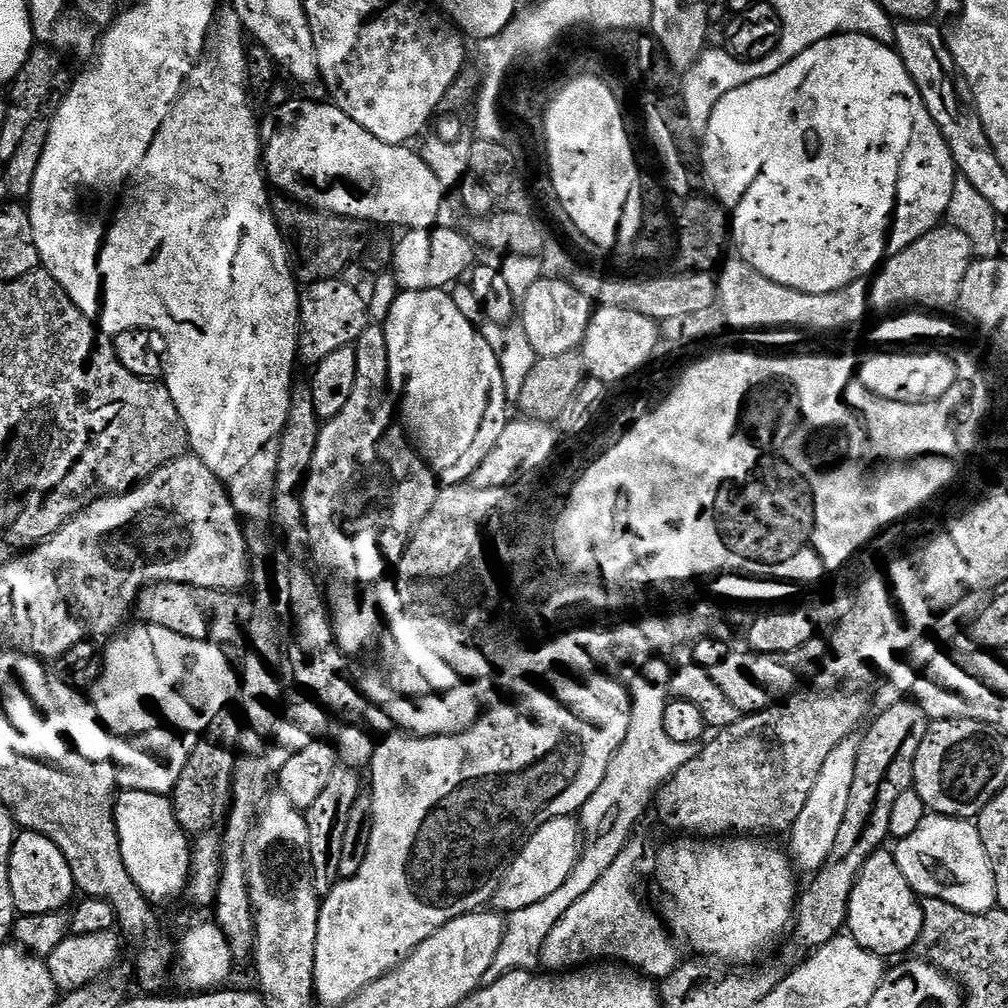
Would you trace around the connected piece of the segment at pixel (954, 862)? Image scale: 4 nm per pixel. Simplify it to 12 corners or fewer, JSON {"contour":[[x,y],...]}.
{"contour":[[925,815],[895,841],[917,897],[993,911],[992,864],[967,819]]}

